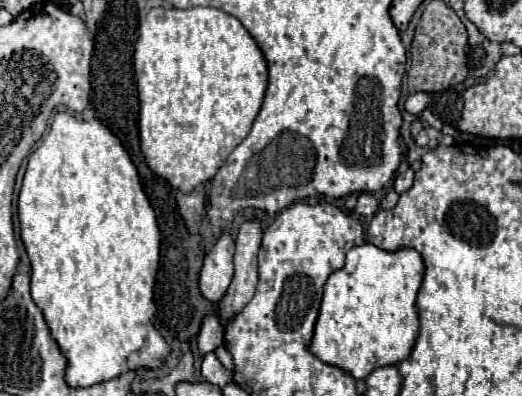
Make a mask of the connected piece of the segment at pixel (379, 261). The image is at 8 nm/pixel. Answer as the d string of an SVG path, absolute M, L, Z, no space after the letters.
M363 243L347 253L345 267L331 273L315 335L309 349L325 363L349 371L355 379L365 379L377 367L397 365L407 359L419 331L415 299L423 281L425 265L421 255L411 247L385 251L373 243Z

